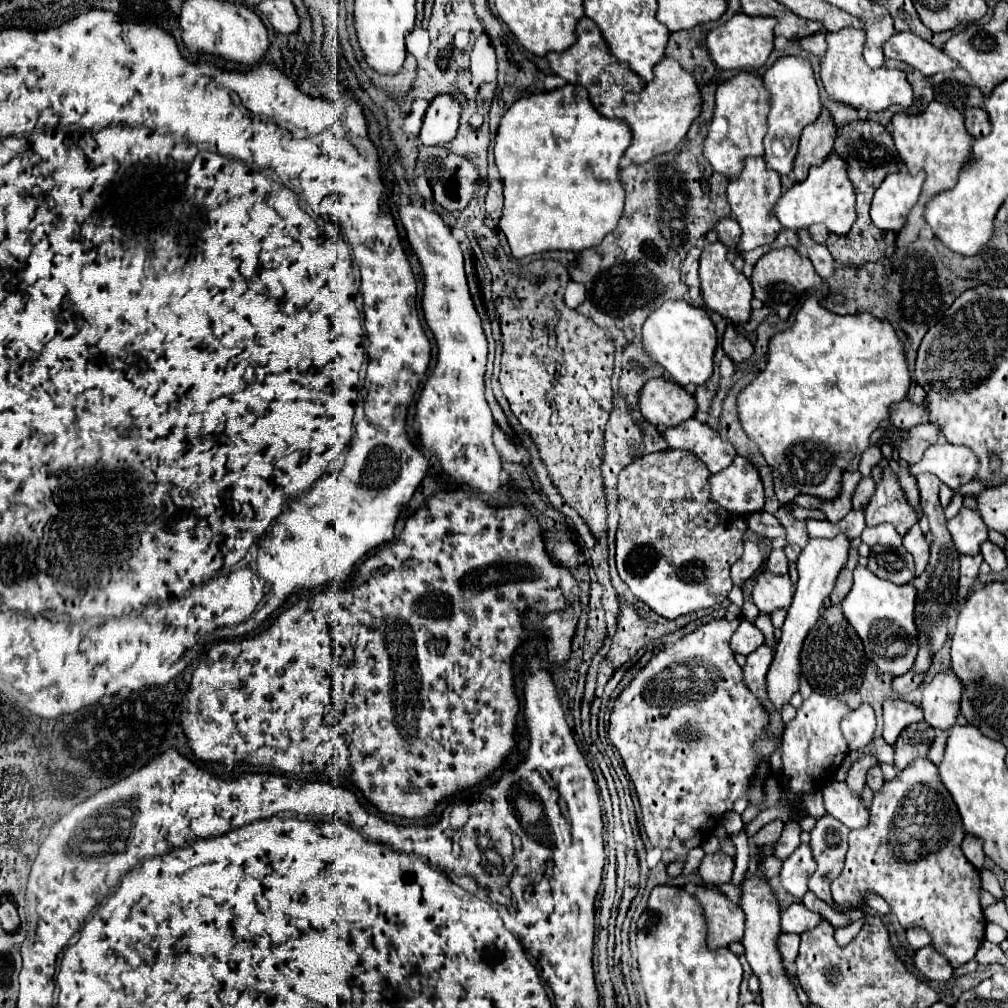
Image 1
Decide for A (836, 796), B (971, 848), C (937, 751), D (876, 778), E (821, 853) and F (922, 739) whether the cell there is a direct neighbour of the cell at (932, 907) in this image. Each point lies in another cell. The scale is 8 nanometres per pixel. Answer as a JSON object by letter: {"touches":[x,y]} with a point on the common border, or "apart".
{"A":{"touches":[867,824]},"B":{"touches":[965,855]},"C":{"touches":[931,761]},"D":{"touches":[880,788]},"E":{"touches":[842,867]},"F":{"touches":[911,762]}}

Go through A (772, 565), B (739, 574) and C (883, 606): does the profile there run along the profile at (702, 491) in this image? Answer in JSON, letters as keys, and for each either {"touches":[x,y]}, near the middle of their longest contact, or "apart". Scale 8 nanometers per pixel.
{"A":"apart","B":{"touches":[733,563]},"C":"apart"}

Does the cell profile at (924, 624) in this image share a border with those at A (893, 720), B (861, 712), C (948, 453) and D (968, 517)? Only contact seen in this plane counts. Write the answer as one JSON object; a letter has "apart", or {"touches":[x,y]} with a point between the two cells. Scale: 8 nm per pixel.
{"A":"apart","B":"apart","C":{"touches":[931,473]},"D":{"touches":[951,538]}}

